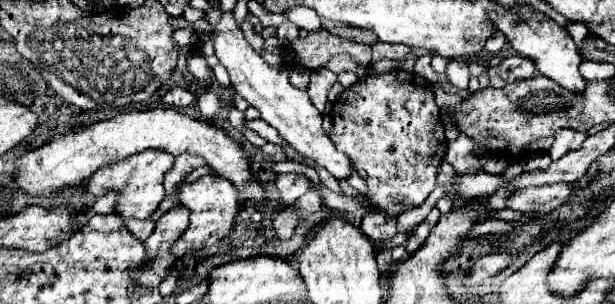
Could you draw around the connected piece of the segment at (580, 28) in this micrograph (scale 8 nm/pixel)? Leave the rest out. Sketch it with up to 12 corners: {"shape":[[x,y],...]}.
{"shape":[[572,23],[566,31],[582,49],[588,35],[586,25]]}

